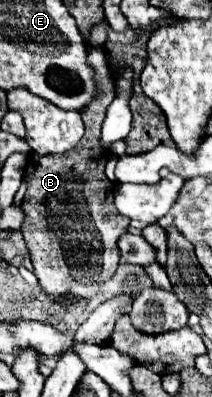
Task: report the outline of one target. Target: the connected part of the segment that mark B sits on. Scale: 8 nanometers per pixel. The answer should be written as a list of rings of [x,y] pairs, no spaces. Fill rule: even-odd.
[[[91,47],[87,55],[87,63],[95,67],[95,75],[99,75],[101,93],[95,95],[95,103],[87,103],[83,107],[81,119],[85,123],[85,135],[75,147],[75,151],[67,151],[61,155],[31,155],[23,181],[27,183],[23,211],[25,219],[21,225],[21,233],[25,235],[29,255],[35,267],[35,275],[41,287],[61,299],[67,289],[85,289],[85,285],[103,285],[113,277],[119,263],[117,239],[127,231],[127,217],[119,215],[113,205],[113,189],[103,175],[107,163],[107,151],[99,147],[99,131],[103,123],[103,115],[115,99],[115,87],[109,75],[105,51],[101,47]],[[89,155],[89,157],[87,157]],[[87,181],[103,181],[103,227],[87,227],[93,217],[99,217],[99,211],[93,213],[87,205],[85,183]]]

